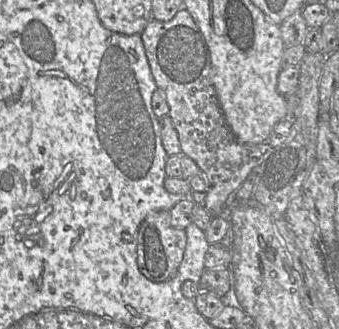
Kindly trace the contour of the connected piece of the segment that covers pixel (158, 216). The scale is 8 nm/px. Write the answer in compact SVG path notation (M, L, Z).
M153 211L142 221L138 231L137 266L139 271L153 282L164 282L177 271L184 255L187 237L185 229L173 228L170 212Z

